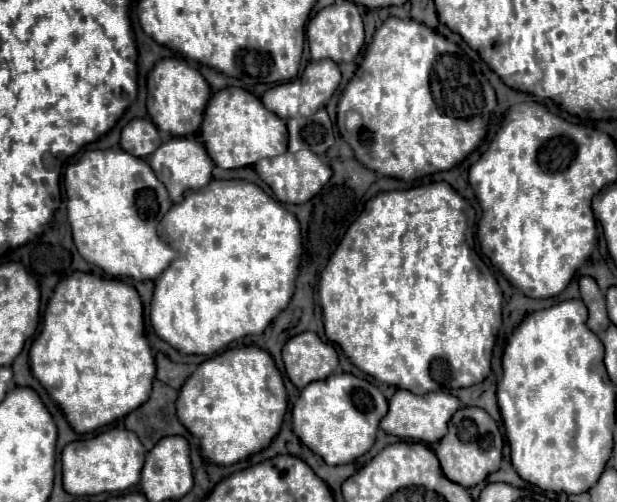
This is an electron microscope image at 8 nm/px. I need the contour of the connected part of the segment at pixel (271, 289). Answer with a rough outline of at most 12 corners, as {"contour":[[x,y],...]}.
{"contour":[[211,180],[163,216],[151,324],[183,354],[261,334],[293,296],[297,218]]}

